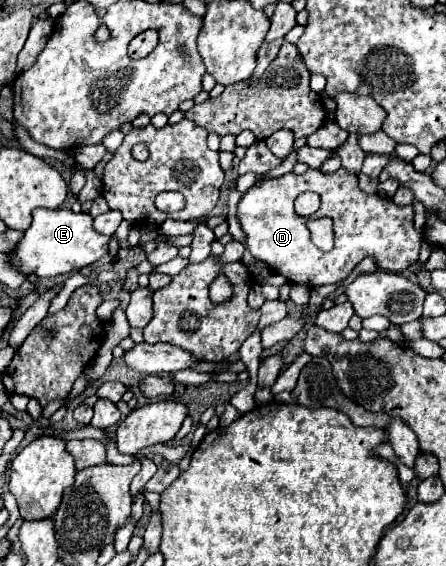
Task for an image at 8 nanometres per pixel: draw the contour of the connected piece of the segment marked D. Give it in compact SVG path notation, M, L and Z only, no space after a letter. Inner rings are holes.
M344 168L330 174L324 174L322 170L306 170L300 176L288 172L280 178L258 182L242 196L238 218L250 254L270 264L270 270L282 274L288 282L308 288L344 282L366 256L370 256L380 270L402 272L418 262L422 244L420 232L414 230L412 204L398 206L378 194L362 192L358 188L358 178ZM306 190L320 194L320 210L310 218L328 216L334 220L334 248L330 252L322 252L312 244L306 228L308 218L300 218L294 212L296 196Z

